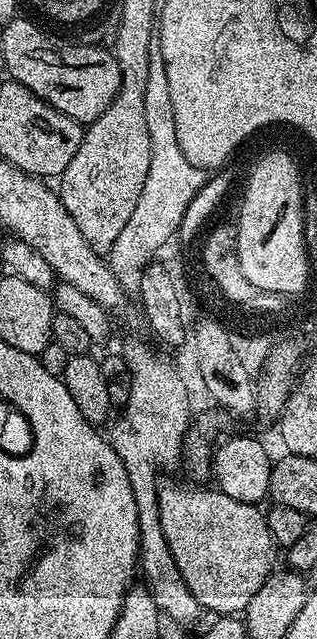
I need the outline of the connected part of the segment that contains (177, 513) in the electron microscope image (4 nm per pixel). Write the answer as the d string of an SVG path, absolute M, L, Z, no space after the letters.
M168 475L160 480L158 503L171 555L200 607L219 616L244 612L272 572L270 561L276 544L269 534L265 512L260 511L259 506L234 500L215 488L187 487Z

